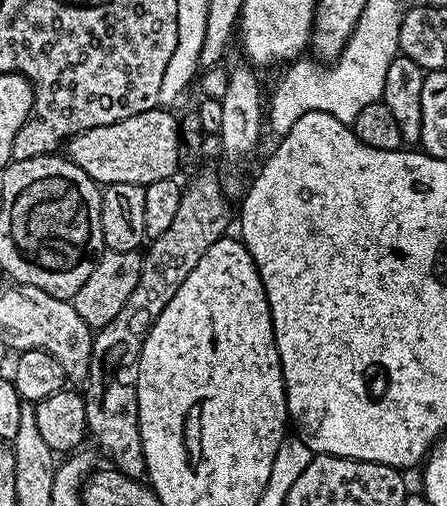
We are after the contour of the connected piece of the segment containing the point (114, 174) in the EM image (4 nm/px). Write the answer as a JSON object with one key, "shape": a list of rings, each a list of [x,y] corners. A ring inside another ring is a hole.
{"shape":[[[155,108],[148,112],[140,112],[120,120],[116,124],[108,124],[100,128],[88,128],[84,132],[75,134],[64,146],[65,157],[75,162],[85,174],[96,183],[109,184],[119,182],[120,184],[136,184],[147,186],[156,180],[175,177],[179,172],[178,161],[182,158],[184,143],[180,133],[180,122],[176,117],[169,114],[169,109]]]}

